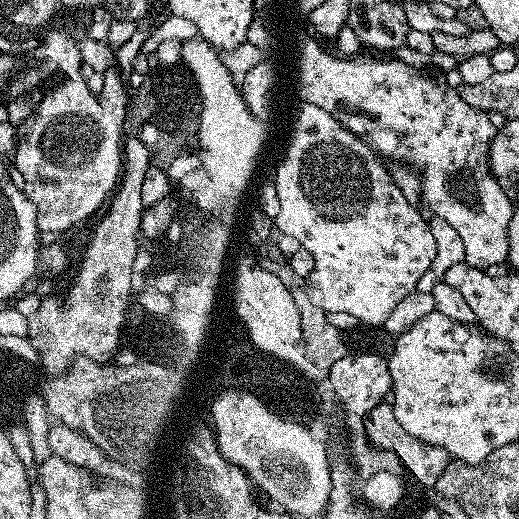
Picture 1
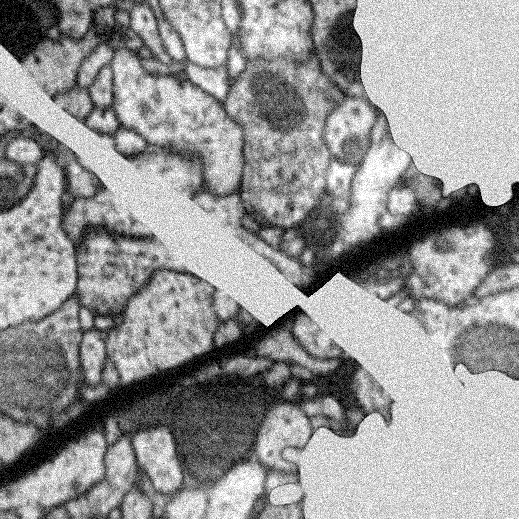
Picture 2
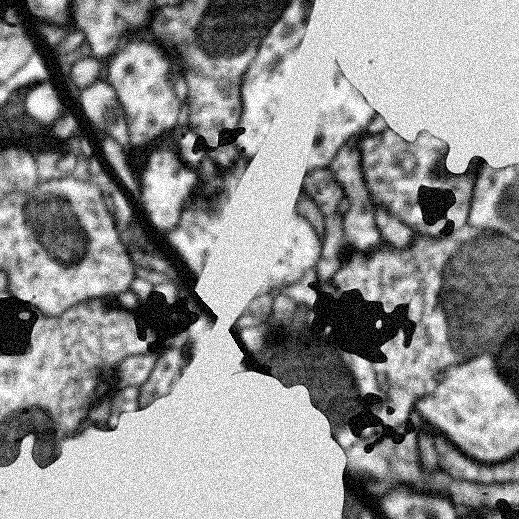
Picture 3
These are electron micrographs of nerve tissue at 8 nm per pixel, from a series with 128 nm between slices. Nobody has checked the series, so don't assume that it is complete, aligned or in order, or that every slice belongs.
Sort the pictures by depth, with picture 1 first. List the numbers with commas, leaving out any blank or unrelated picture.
1, 2, 3

